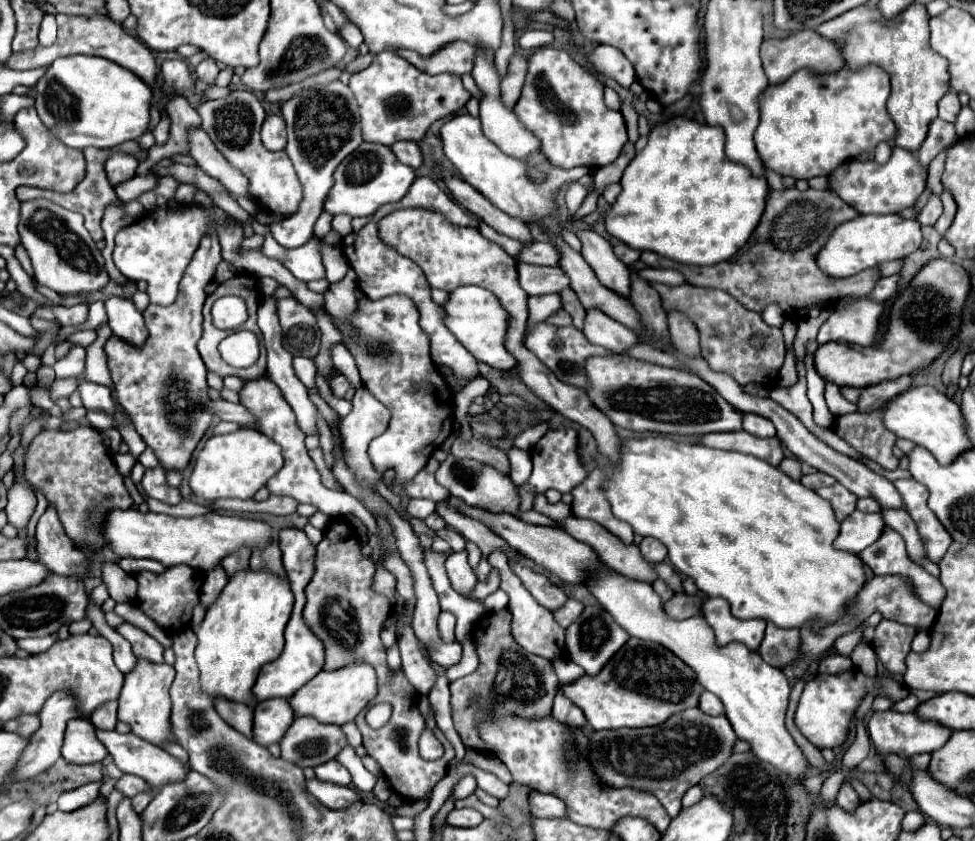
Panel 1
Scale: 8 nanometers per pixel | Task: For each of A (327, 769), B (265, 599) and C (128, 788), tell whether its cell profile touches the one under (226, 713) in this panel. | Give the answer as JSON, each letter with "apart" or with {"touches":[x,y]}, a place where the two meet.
{"A":"apart","B":{"touches":[234,700]},"C":"apart"}

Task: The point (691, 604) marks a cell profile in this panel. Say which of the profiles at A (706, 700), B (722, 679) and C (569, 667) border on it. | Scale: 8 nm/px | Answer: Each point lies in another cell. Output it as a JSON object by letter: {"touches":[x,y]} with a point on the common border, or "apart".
{"A":"apart","B":{"touches":[675,619]},"C":"apart"}

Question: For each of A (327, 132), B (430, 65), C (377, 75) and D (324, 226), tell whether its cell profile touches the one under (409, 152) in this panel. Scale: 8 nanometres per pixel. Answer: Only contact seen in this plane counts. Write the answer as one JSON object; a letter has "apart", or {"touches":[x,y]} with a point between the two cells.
{"A":"apart","B":"apart","C":{"touches":[404,139]},"D":"apart"}

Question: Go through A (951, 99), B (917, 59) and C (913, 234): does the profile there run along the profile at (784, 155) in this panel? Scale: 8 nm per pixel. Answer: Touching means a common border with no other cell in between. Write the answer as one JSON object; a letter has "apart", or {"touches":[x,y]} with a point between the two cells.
{"A":"apart","B":{"touches":[889,91]},"C":"apart"}

